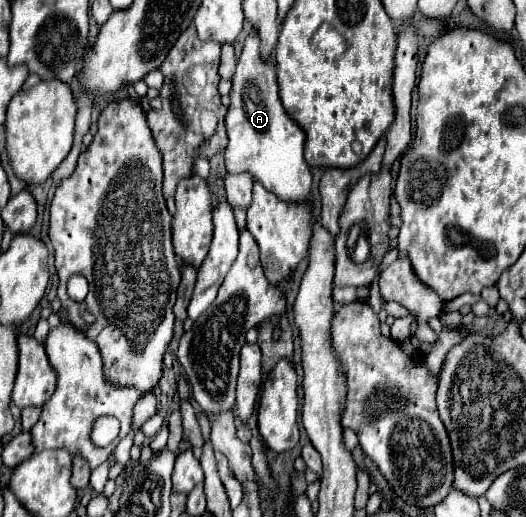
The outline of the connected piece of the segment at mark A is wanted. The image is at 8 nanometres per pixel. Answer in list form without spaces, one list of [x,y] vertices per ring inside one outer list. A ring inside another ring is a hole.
[[[250,33],[232,77],[230,107],[226,113],[226,171],[250,173],[254,181],[262,183],[282,201],[312,203],[312,173],[304,161],[304,133],[286,115],[278,97],[276,69],[260,59],[258,43],[258,35]]]

